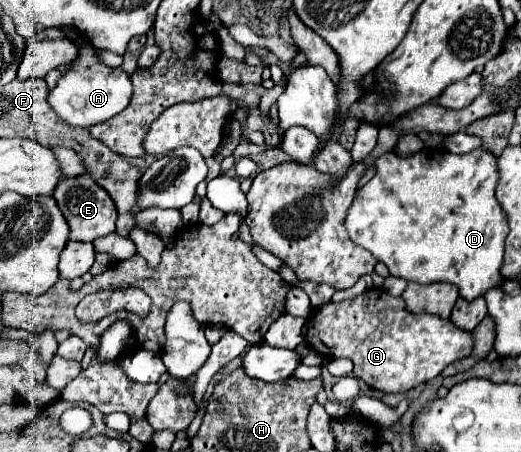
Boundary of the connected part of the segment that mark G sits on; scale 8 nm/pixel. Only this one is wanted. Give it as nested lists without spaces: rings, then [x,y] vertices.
[[[371,288],[357,298],[343,302],[329,302],[319,308],[307,320],[305,342],[309,348],[323,356],[349,358],[353,362],[353,374],[365,380],[371,388],[381,392],[407,392],[421,382],[427,382],[443,372],[455,360],[461,360],[471,354],[473,334],[455,326],[449,318],[441,318],[437,314],[413,314],[407,310],[403,296],[391,296],[381,288]]]

